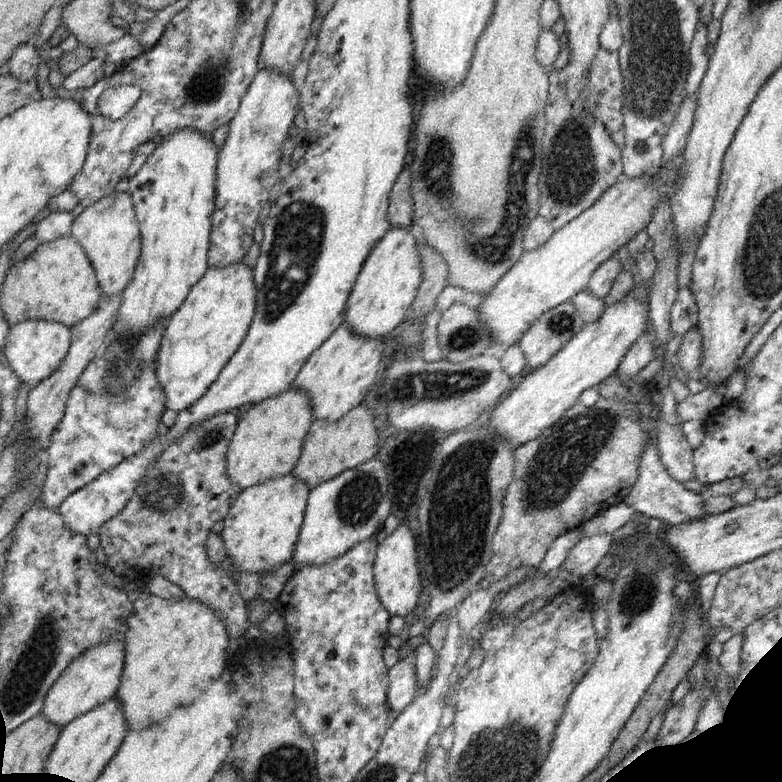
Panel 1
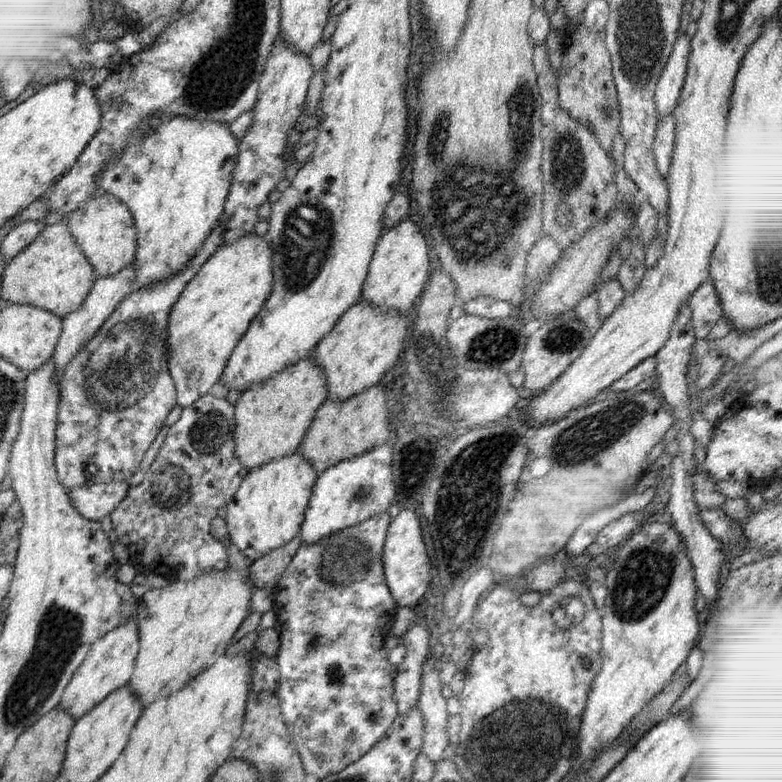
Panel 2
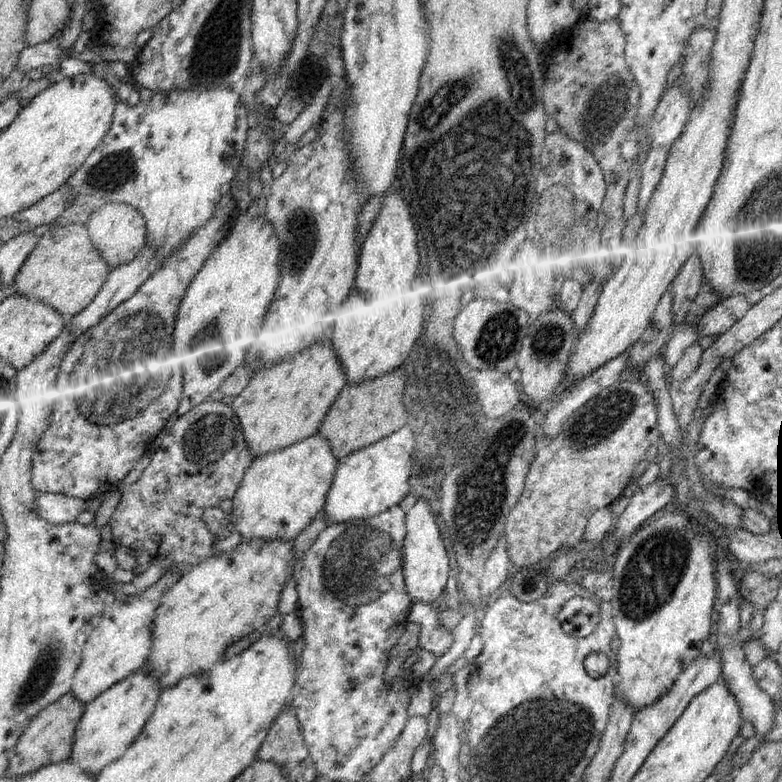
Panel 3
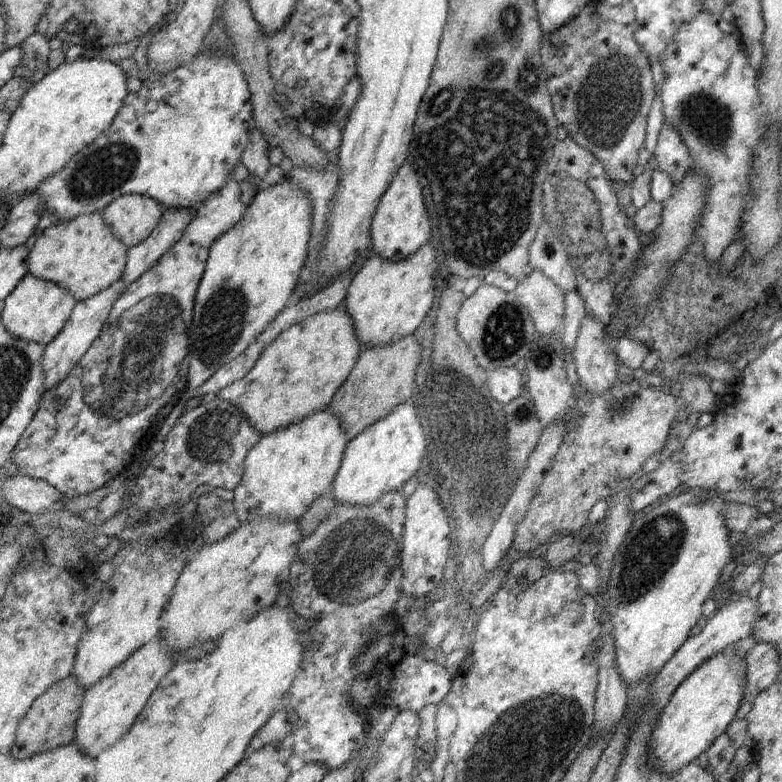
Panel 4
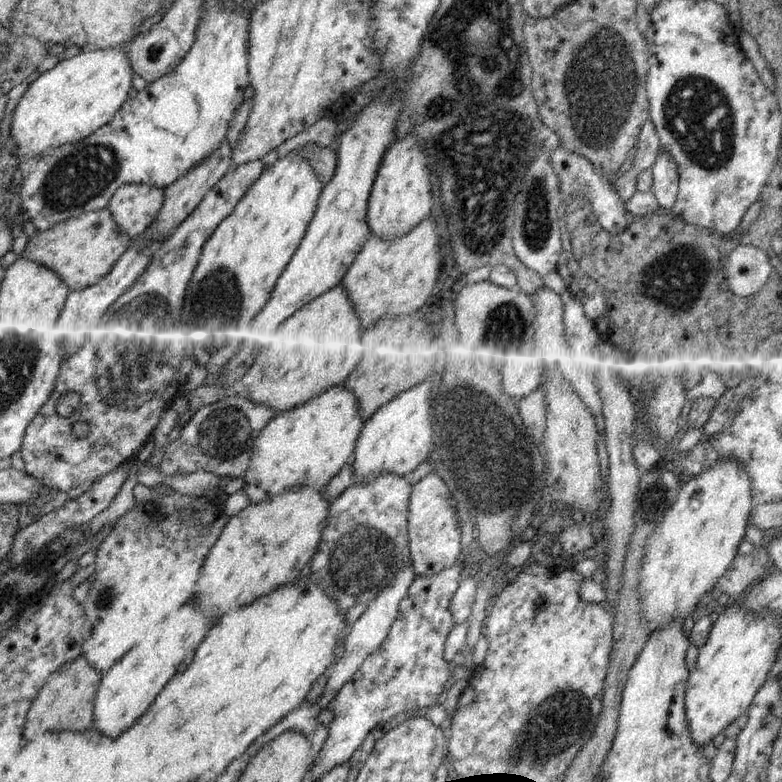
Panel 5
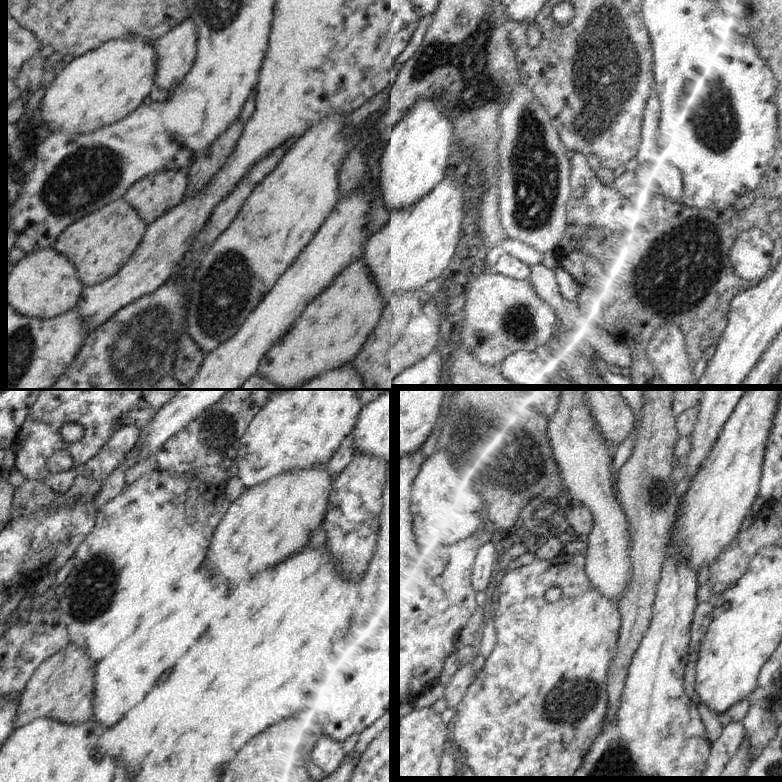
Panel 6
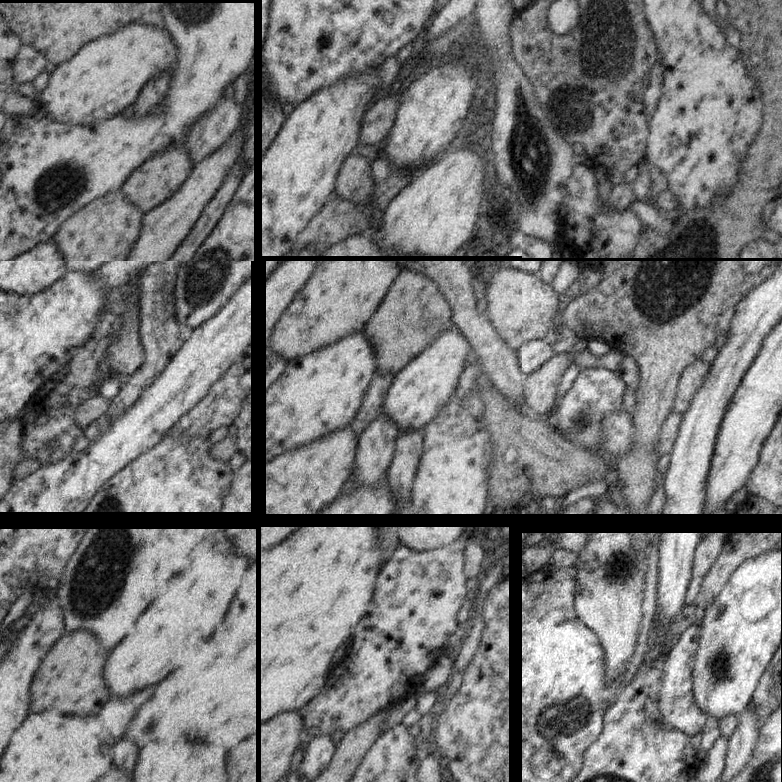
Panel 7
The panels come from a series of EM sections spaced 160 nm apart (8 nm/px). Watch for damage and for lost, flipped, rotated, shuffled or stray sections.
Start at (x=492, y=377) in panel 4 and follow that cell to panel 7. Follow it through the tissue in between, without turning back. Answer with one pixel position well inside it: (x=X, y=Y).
(x=528, y=358)

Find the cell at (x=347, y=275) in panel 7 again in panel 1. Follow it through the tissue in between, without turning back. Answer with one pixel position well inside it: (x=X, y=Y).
(x=267, y=441)

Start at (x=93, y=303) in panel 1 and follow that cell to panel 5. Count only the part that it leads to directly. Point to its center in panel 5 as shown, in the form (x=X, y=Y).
(x=82, y=252)

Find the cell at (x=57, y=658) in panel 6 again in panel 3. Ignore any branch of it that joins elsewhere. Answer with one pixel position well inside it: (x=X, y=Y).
(x=48, y=739)

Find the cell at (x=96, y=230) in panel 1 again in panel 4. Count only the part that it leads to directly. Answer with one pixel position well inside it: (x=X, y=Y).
(x=134, y=217)

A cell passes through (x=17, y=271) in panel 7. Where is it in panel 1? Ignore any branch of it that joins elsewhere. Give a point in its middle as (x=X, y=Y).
(x=35, y=349)

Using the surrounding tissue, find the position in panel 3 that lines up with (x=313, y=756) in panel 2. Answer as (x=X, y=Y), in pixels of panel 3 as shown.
(x=333, y=769)

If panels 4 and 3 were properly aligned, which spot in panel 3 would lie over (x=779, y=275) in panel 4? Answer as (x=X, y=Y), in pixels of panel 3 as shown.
(x=774, y=264)

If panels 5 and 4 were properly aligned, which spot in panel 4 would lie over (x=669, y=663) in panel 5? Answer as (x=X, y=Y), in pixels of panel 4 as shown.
(x=663, y=663)

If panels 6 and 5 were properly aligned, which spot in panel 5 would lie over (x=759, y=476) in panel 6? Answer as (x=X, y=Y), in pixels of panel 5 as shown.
(x=755, y=486)

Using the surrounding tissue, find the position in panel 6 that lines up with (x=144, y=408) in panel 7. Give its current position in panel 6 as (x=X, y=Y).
(x=150, y=421)

